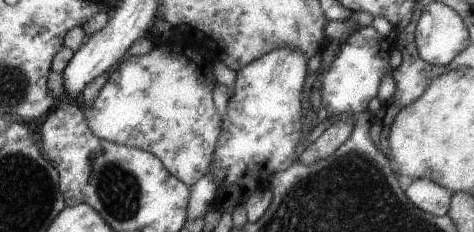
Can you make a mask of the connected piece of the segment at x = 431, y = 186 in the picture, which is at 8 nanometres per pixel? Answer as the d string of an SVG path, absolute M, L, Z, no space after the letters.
M427 178L413 180L405 193L413 205L434 216L444 216L448 213L453 195L444 185Z

